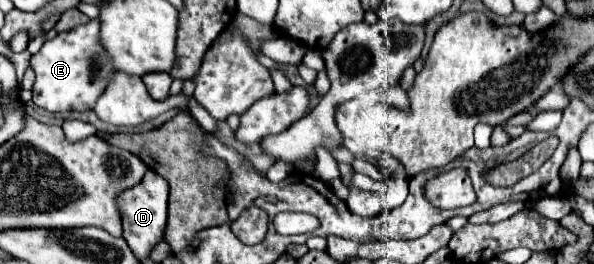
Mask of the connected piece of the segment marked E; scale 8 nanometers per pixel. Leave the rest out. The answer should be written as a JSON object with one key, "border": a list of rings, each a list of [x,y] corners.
{"border":[[[91,20],[89,24],[67,32],[59,32],[55,38],[47,40],[41,50],[31,56],[31,68],[35,72],[31,102],[47,112],[91,110],[115,72],[115,68],[111,68],[111,58],[99,44],[99,20]]]}

